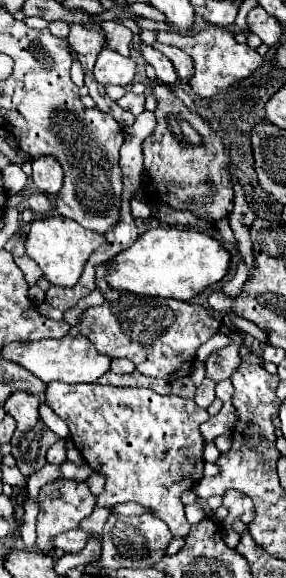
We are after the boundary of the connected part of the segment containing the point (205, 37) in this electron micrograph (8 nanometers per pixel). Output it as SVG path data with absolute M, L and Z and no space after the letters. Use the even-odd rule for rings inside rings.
M210 26L202 30L200 34L176 34L176 32L158 32L158 42L172 44L180 50L184 50L194 60L194 74L188 80L192 92L200 98L212 98L220 90L226 90L230 86L236 86L238 82L246 80L252 72L256 72L264 58L252 50L248 44L238 44L234 40L234 34L220 26Z

